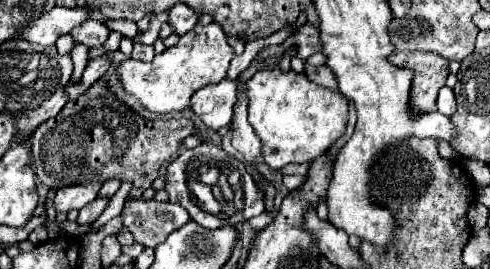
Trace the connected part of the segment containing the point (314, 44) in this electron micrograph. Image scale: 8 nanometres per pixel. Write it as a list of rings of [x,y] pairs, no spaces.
[[[304,24],[294,36],[288,37],[283,44],[271,46],[260,51],[255,60],[281,55],[293,45],[297,46],[299,57],[302,60],[306,60],[308,56],[312,56],[314,52],[320,50],[320,40],[318,40],[318,36],[320,36],[320,34],[316,32],[316,26]]]

